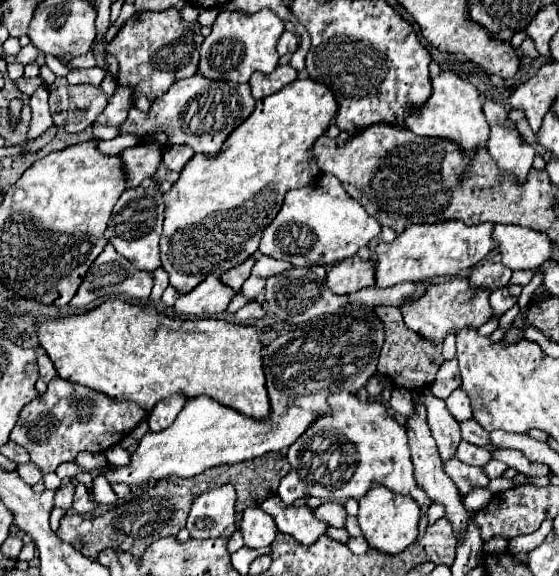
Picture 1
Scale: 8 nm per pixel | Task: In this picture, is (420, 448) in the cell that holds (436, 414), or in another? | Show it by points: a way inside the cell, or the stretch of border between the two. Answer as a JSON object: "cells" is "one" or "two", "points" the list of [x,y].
{"cells":"two","points":[[415,401],[421,402],[422,406],[427,410],[427,421],[431,428],[433,439],[436,441],[439,455],[444,462]]}

